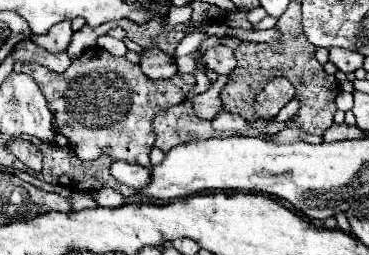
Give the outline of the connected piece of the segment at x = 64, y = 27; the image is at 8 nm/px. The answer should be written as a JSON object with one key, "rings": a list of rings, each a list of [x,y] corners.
{"rings":[[[70,20],[58,22],[46,36],[32,36],[32,42],[36,42],[38,46],[42,46],[48,52],[66,52],[70,40],[72,40]]]}

